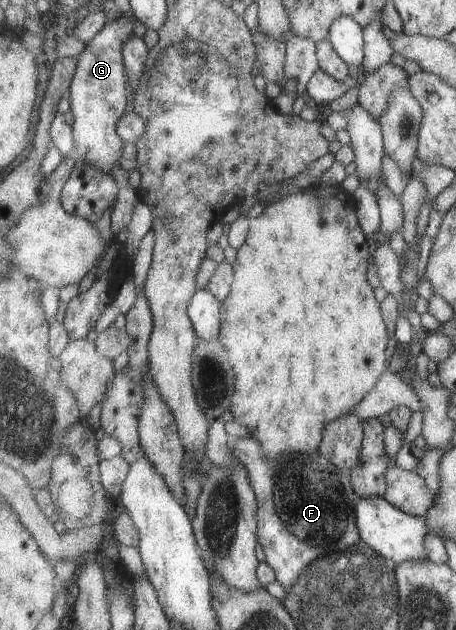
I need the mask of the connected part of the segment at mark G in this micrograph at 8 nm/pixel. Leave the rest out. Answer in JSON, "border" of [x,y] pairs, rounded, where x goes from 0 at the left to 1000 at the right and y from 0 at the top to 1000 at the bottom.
{"border":[[[265,25],[241,33],[191,70],[189,79],[175,87],[171,105],[151,148],[156,176],[162,186],[164,249],[173,257],[195,257],[211,267],[243,276],[252,265],[263,263],[272,246],[272,224],[257,211],[257,195],[279,173],[281,116],[272,98],[272,75],[294,56],[296,33]]]}

